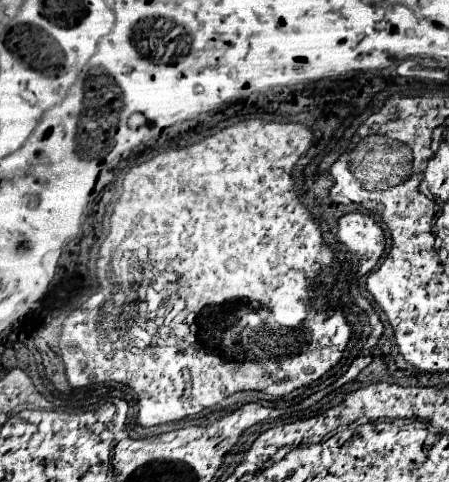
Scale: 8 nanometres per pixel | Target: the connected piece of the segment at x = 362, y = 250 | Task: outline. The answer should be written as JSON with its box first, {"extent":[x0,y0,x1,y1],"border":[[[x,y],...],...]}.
{"extent":[338,214,386,279],"border":[[[346,214],[338,220],[338,242],[358,256],[356,279],[367,275],[384,252],[386,236],[380,224],[368,214]]]}

